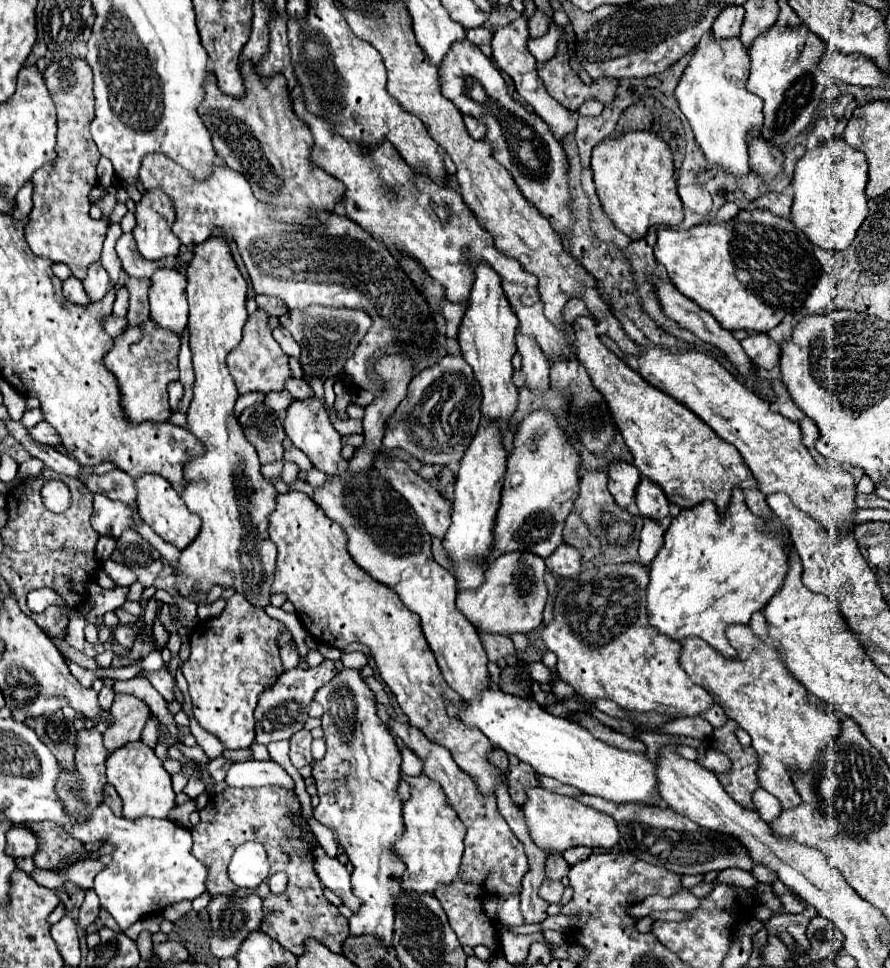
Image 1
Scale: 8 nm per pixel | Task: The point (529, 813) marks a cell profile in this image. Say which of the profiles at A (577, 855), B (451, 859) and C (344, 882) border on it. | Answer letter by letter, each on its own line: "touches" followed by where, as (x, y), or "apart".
A: touches (576, 846)
B: apart
C: apart

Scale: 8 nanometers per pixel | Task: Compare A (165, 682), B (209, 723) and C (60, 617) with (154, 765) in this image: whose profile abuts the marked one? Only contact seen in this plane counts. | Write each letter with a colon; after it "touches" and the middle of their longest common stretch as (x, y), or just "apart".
A: apart
B: apart
C: apart

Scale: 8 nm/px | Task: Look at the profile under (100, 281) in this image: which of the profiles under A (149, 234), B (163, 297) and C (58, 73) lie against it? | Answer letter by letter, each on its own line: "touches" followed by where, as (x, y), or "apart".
A: apart
B: apart
C: touches (87, 267)

